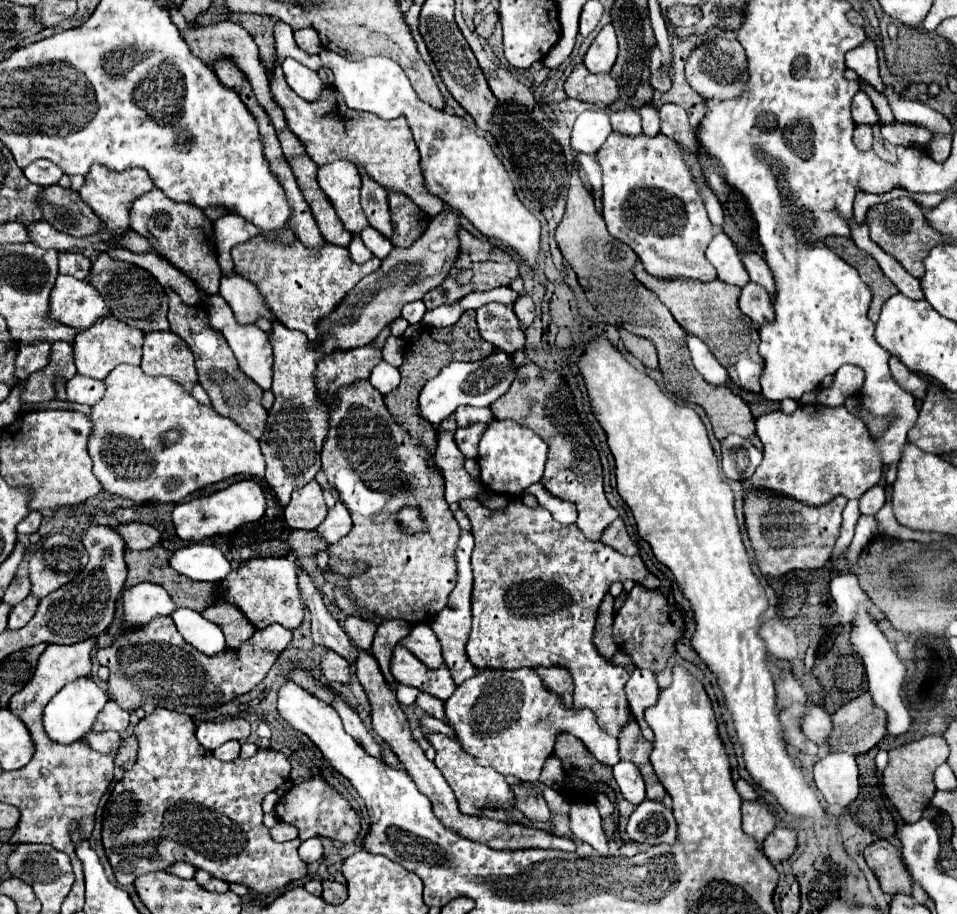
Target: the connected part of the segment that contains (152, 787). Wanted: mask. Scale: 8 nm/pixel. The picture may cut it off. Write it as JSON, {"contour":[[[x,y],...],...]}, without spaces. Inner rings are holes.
{"contour":[[[156,708],[150,716],[138,722],[134,730],[138,738],[136,764],[124,772],[120,782],[116,782],[102,822],[102,842],[116,880],[122,886],[128,886],[138,876],[166,870],[176,862],[188,862],[220,880],[244,884],[258,894],[280,892],[288,884],[304,878],[308,866],[298,856],[300,838],[274,842],[262,822],[262,798],[290,778],[288,758],[280,752],[260,748],[248,760],[238,758],[222,762],[198,744],[194,730],[196,726],[186,714],[170,712],[166,708]]]}

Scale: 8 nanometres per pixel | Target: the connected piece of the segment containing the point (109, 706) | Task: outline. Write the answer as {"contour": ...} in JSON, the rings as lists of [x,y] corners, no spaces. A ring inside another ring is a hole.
{"contour":[[[108,700],[104,709],[98,714],[92,730],[96,730],[96,732],[114,730],[114,732],[122,734],[128,728],[128,722],[130,722],[130,714],[126,710],[122,710],[116,702]]]}

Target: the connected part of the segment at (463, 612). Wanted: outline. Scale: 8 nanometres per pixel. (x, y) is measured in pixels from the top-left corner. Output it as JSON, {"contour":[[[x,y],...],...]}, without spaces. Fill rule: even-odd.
{"contour":[[[462,530],[458,546],[456,546],[456,552],[454,552],[454,556],[456,556],[456,576],[458,576],[456,578],[456,586],[454,586],[454,590],[448,596],[448,604],[438,612],[438,616],[430,624],[430,628],[434,630],[434,634],[440,640],[444,662],[450,668],[450,674],[452,674],[452,678],[454,678],[456,684],[462,684],[466,678],[470,678],[470,676],[476,674],[476,668],[468,660],[466,648],[464,648],[466,640],[468,640],[468,634],[470,634],[470,622],[472,622],[472,610],[470,610],[470,594],[472,594],[470,554],[472,554],[472,548],[474,548],[474,536],[470,532],[466,532],[466,530]]]}

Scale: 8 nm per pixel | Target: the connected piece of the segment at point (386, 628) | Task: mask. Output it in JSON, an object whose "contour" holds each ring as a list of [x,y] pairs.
{"contour":[[[382,620],[378,624],[374,642],[372,642],[372,654],[376,656],[378,664],[380,664],[381,672],[392,689],[395,689],[397,682],[388,668],[390,664],[390,656],[392,656],[392,648],[410,632],[412,626],[408,626],[402,620]]]}

